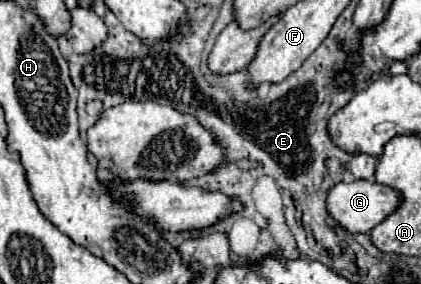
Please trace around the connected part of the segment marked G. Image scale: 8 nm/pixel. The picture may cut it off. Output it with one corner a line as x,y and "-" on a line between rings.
354,180
348,184
340,182
328,190
328,198
326,198
330,218
336,220
350,234
370,232
388,214
392,214
392,210
396,210
398,204
400,204
400,194
396,190
392,190
390,186
376,184
374,180

